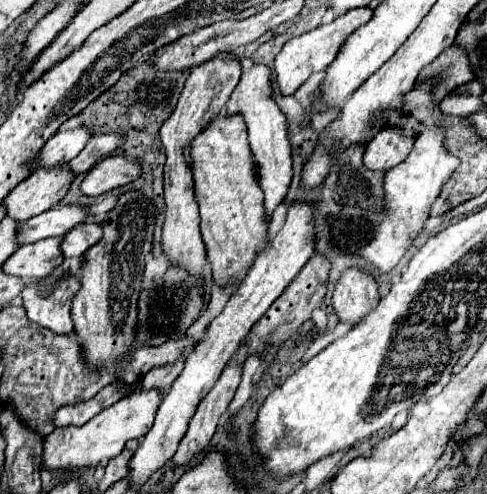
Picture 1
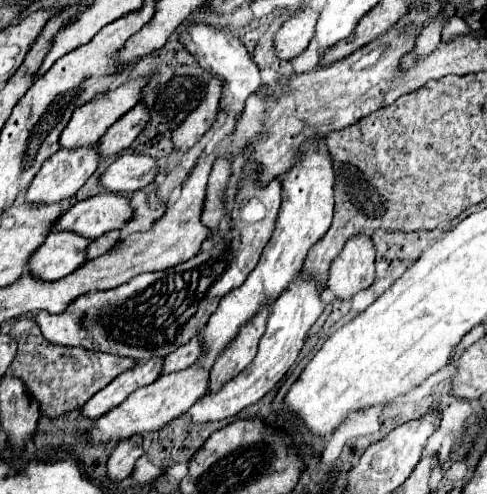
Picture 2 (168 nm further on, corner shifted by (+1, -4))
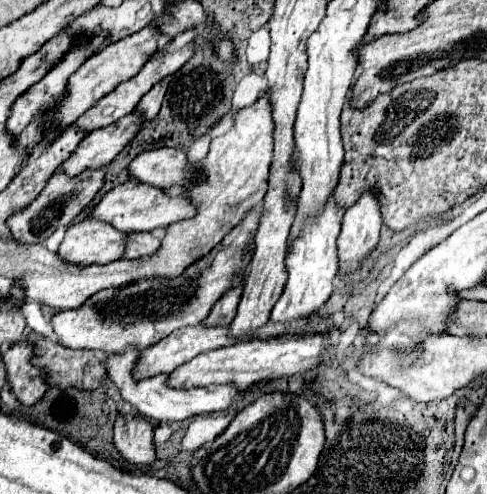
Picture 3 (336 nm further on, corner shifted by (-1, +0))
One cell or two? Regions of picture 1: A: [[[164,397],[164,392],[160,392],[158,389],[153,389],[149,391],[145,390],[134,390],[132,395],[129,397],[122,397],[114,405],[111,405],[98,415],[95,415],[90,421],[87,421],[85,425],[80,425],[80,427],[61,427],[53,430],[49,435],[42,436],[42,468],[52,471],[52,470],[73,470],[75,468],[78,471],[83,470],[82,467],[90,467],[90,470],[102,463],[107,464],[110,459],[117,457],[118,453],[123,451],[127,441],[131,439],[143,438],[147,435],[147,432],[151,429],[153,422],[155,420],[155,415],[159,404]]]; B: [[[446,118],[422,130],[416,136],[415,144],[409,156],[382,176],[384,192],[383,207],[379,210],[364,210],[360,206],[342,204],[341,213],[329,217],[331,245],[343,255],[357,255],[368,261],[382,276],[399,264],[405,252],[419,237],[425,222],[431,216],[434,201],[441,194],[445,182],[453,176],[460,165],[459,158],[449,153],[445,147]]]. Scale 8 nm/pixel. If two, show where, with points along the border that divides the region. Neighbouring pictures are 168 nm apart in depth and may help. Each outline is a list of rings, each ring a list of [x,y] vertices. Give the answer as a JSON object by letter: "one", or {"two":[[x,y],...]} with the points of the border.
{"A":"one","B":"one"}

